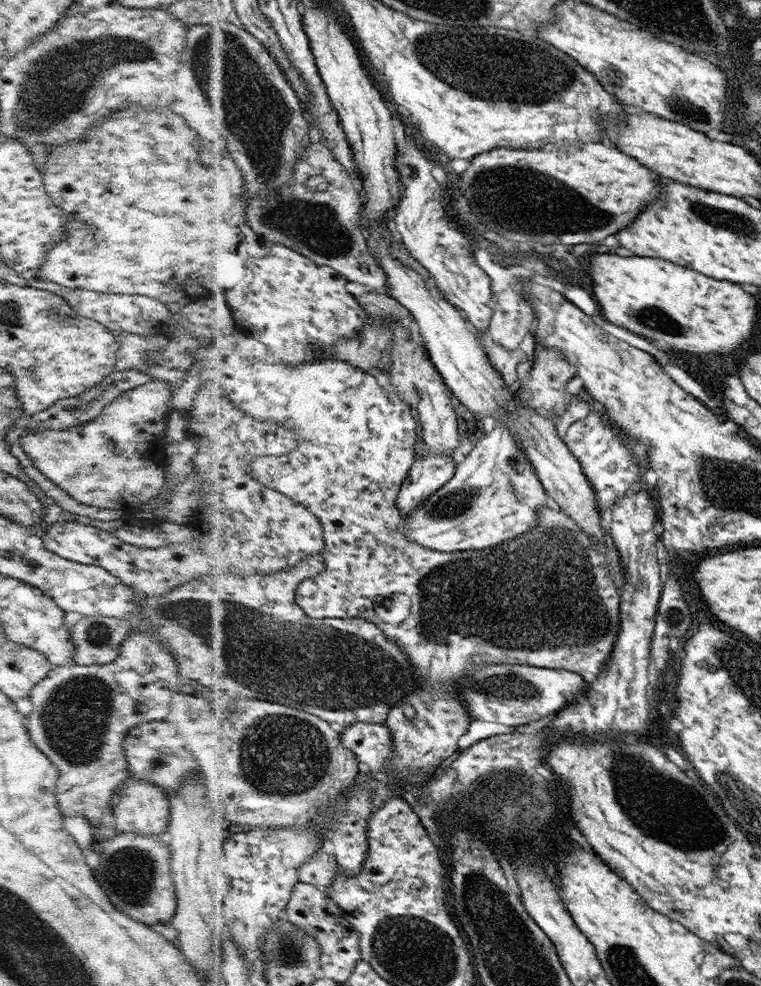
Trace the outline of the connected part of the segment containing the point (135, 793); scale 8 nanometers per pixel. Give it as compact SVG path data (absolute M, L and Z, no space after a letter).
M130 775L123 780L111 796L111 808L117 833L135 832L141 835L165 836L170 820L170 803L165 792L148 779Z

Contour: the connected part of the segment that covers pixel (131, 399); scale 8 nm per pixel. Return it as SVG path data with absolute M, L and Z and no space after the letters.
M152 378L148 384L138 386L117 396L92 421L66 430L29 428L23 430L20 444L35 465L54 484L65 490L78 502L98 508L111 508L129 513L152 500L165 485L165 434L167 415L174 406L170 383Z

